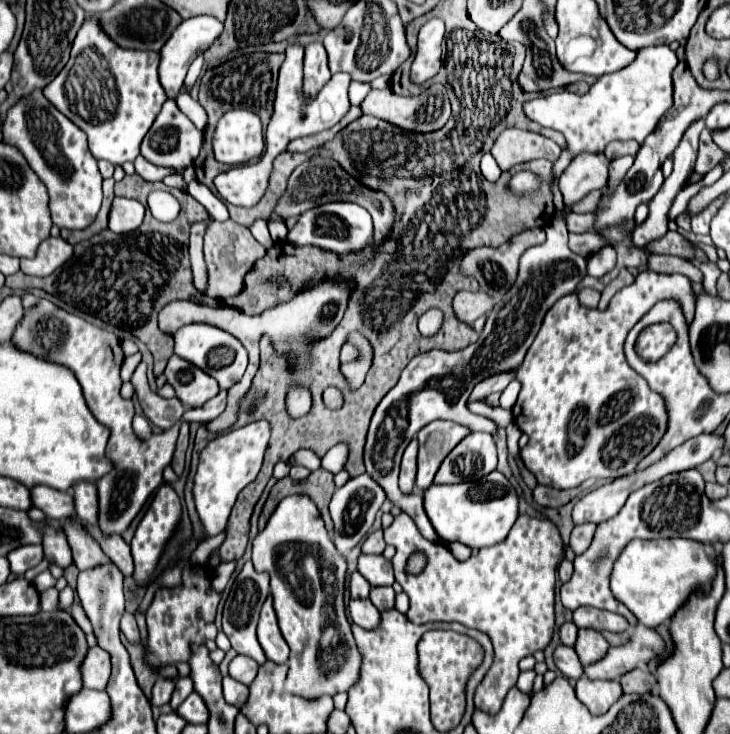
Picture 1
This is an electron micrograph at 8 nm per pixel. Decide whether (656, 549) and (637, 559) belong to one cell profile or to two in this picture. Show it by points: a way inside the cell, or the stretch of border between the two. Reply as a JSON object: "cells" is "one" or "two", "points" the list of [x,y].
{"cells":"one","points":[[646,559]]}

